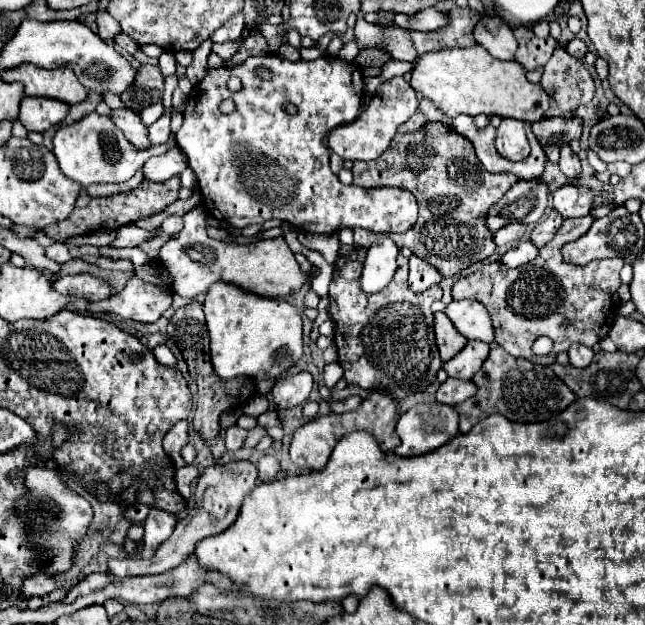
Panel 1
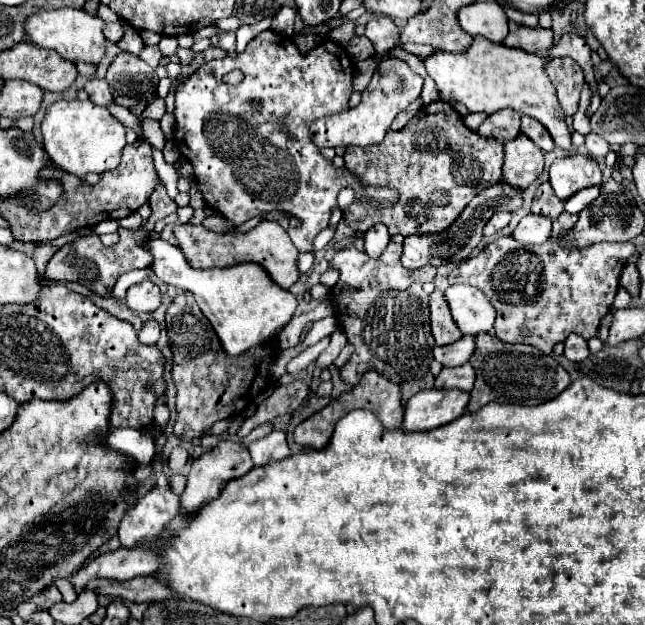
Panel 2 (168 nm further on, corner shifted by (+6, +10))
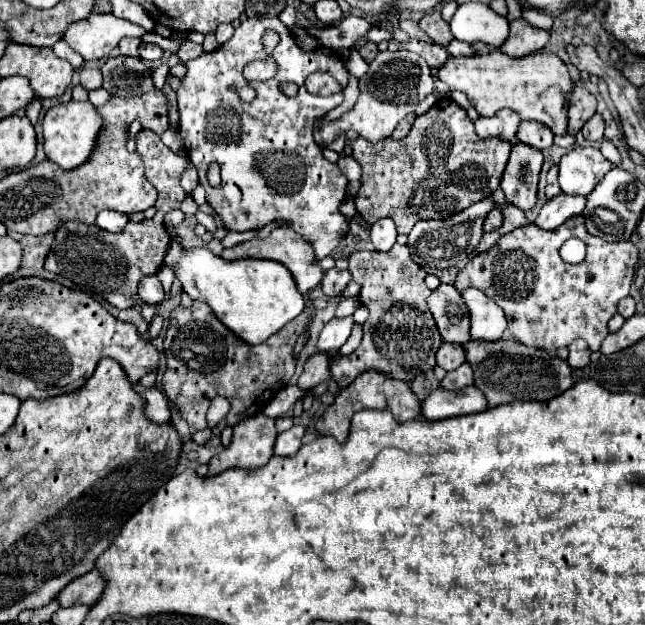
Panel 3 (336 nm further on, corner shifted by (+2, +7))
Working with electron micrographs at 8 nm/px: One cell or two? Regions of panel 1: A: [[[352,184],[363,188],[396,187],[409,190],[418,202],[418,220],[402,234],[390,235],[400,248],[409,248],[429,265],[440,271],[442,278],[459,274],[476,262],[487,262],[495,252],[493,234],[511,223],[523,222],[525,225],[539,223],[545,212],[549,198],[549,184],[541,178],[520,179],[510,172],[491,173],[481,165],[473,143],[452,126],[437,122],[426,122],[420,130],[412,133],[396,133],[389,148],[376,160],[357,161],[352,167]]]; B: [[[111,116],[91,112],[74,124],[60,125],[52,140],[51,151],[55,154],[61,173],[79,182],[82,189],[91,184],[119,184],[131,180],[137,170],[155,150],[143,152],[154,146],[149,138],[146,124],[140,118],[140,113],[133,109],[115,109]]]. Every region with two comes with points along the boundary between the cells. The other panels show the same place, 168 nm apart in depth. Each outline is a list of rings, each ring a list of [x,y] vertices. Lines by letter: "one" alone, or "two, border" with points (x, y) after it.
A: two, border (520, 179), (486, 213), (485, 224), (493, 233)
B: two, border (110, 117), (121, 132), (142, 150)

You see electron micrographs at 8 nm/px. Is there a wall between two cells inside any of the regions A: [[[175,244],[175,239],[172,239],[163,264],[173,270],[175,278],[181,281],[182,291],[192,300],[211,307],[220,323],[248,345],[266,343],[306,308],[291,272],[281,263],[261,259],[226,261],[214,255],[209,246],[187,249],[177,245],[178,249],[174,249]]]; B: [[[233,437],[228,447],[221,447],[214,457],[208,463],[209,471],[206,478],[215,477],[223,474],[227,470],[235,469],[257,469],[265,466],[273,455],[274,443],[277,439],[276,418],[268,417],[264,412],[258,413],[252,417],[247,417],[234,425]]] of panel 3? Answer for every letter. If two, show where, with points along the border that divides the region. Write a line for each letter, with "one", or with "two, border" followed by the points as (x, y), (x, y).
A: one
B: one

